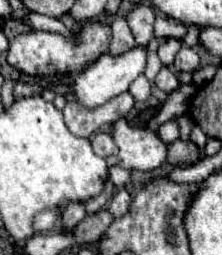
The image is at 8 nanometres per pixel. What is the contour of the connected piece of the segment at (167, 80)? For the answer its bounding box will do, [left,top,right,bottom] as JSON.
[155,67,181,93]

